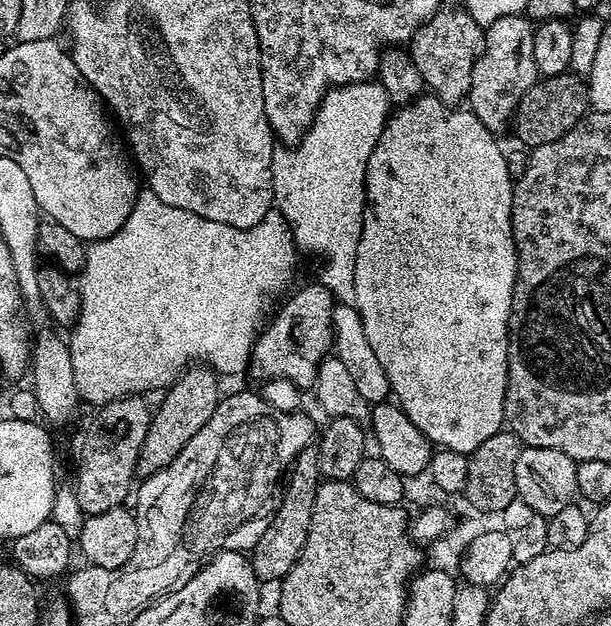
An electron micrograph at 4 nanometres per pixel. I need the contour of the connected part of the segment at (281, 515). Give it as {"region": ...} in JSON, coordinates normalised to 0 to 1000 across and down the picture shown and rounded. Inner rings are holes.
{"region":[[[517,724],[494,725],[478,757],[465,781],[447,834],[437,843],[437,850],[424,856],[424,863],[414,871],[411,880],[414,912],[422,930],[429,933],[439,933],[439,930],[453,933],[460,925],[468,923],[489,895],[496,882],[496,869],[502,869],[502,850],[509,843],[509,818],[516,812],[519,778],[527,768],[527,760],[519,751]],[[478,757],[480,765],[476,765]]]}

